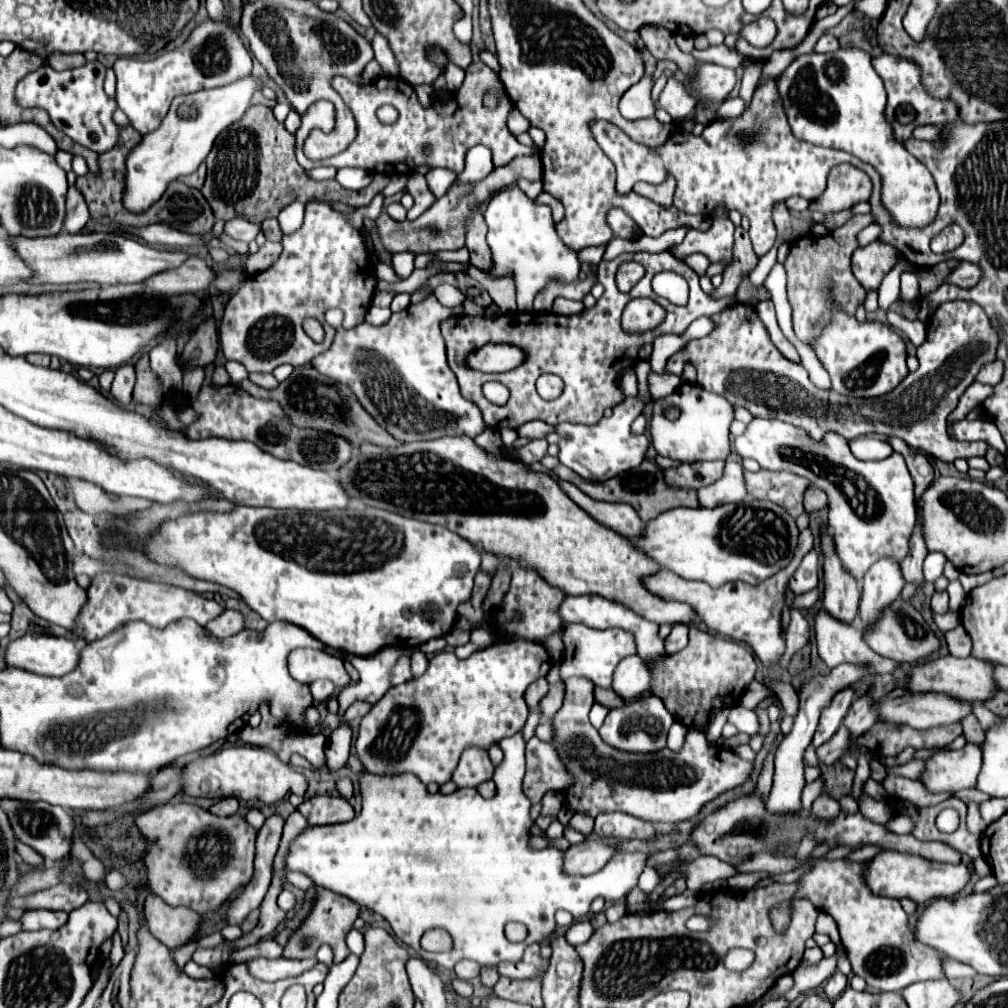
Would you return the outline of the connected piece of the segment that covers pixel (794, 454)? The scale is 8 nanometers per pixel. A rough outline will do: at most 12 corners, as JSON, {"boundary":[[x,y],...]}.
{"boundary":[[755,418],[741,458],[827,492],[843,566],[861,582],[903,560],[915,528],[905,458],[857,460],[837,432],[813,440]]}

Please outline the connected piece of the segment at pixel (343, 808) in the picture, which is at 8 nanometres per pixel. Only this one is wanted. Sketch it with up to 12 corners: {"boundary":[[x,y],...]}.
{"boundary":[[311,796],[297,810],[309,826],[349,822],[343,796]]}

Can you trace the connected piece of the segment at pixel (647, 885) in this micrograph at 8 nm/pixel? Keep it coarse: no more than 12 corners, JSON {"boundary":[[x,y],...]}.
{"boundary":[[645,866],[639,888],[651,892],[661,876],[653,866]]}

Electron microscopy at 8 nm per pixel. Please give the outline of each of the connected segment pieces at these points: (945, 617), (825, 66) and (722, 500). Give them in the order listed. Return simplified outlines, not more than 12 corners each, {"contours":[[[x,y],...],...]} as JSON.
{"contours":[[[959,612],[935,614],[933,620],[941,632],[961,624]],[[861,48],[777,78],[795,138],[875,166],[899,228],[933,224],[931,172],[897,144]],[[727,462],[725,474],[699,488],[699,506],[715,508],[747,496],[743,468]]]}

